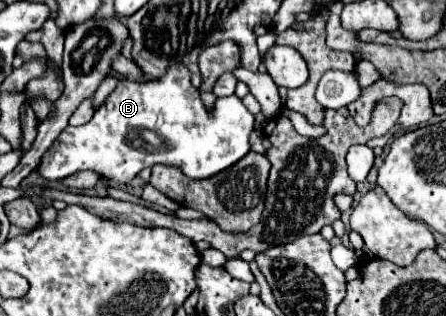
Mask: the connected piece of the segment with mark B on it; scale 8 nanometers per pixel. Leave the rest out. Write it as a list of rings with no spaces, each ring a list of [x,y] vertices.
[[[174,65],[166,71],[166,75],[148,81],[148,83],[128,83],[120,81],[116,89],[108,95],[104,105],[94,113],[94,117],[80,127],[68,127],[60,133],[60,137],[52,143],[52,147],[44,153],[38,173],[44,179],[60,181],[78,171],[96,171],[100,177],[128,183],[132,181],[144,167],[152,167],[156,163],[178,167],[190,179],[208,179],[226,167],[238,163],[248,151],[248,137],[254,129],[252,113],[242,105],[242,101],[232,95],[216,101],[214,111],[208,111],[200,99],[200,91],[190,83],[190,71],[182,65]]]

